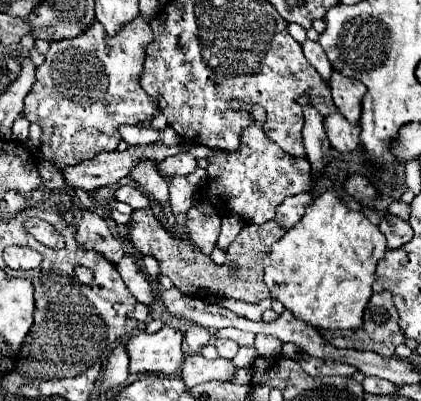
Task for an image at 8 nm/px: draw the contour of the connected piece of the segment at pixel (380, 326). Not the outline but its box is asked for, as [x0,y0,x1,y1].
[317,291,405,357]

